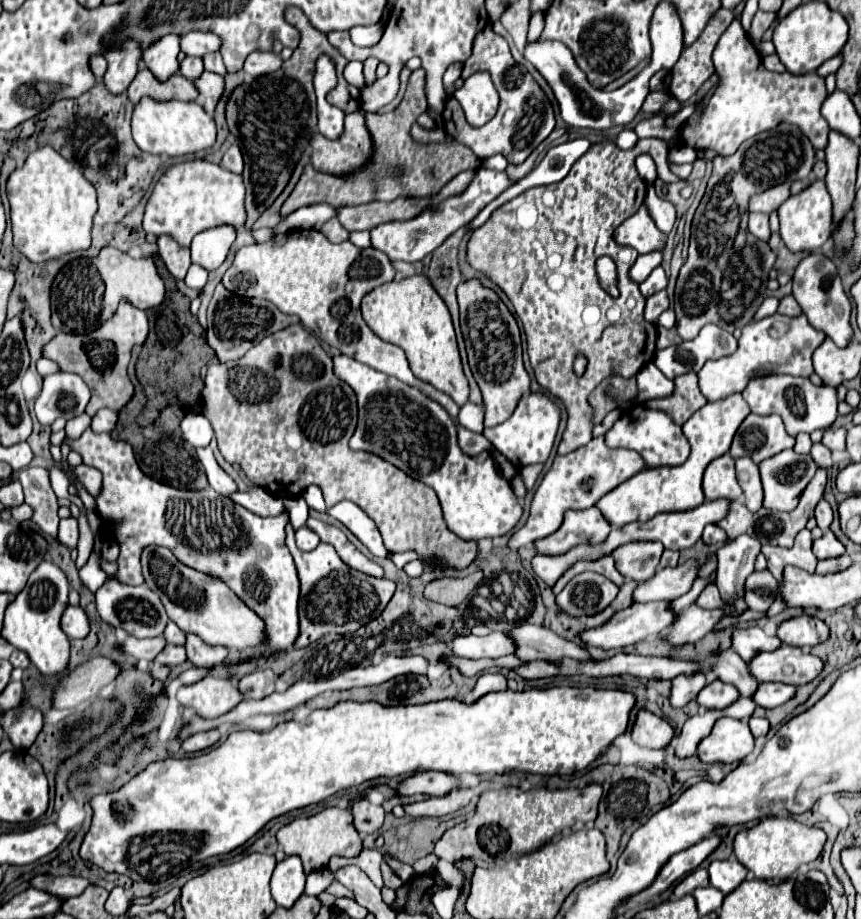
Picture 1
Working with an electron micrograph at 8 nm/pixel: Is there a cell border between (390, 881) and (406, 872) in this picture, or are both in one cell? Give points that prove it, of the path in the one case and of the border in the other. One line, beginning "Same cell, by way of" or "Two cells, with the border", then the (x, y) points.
Two cells, with the border (384, 862), (387, 862), (388, 866), (391, 867), (391, 869), (405, 883)

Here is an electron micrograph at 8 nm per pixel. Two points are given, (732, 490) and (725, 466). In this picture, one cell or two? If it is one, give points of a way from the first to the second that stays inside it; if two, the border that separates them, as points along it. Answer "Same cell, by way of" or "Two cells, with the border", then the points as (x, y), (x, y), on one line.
Same cell, by way of (726, 478)

